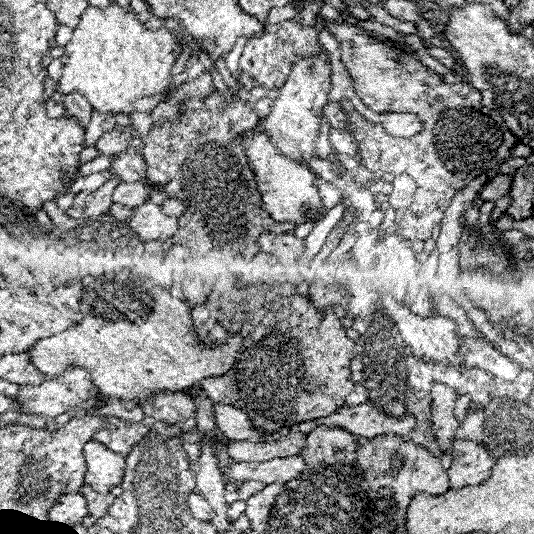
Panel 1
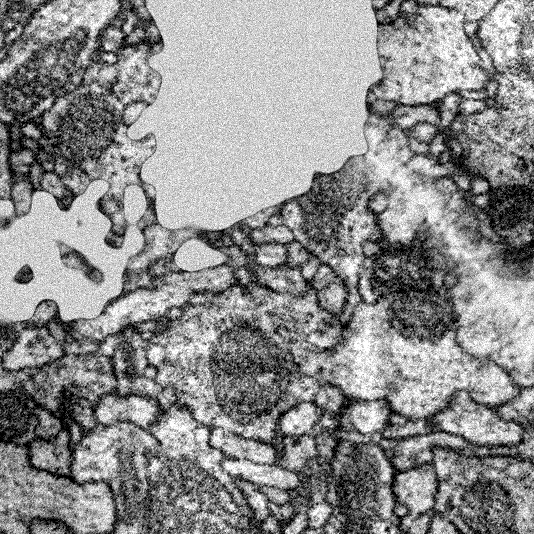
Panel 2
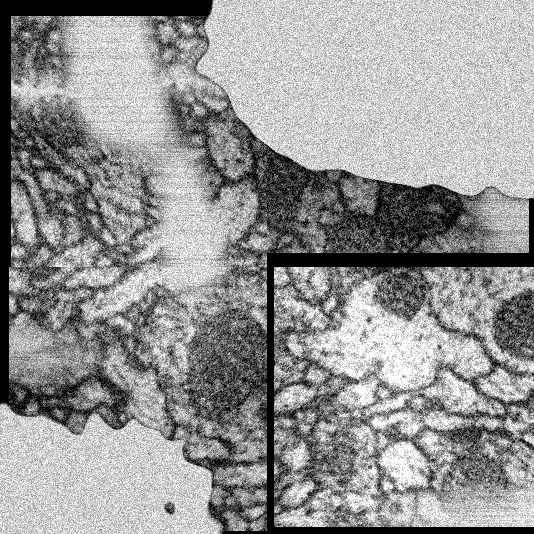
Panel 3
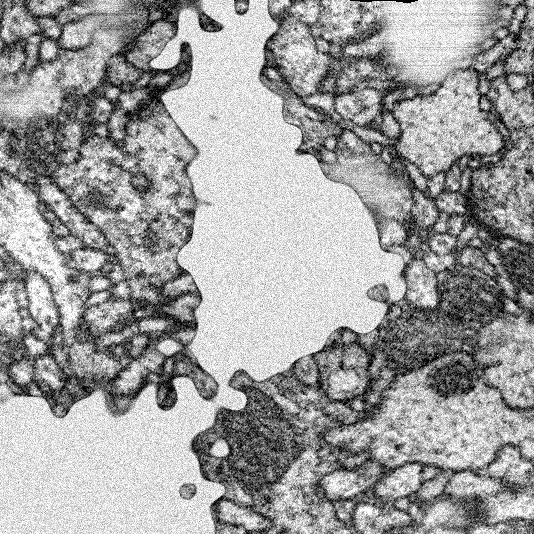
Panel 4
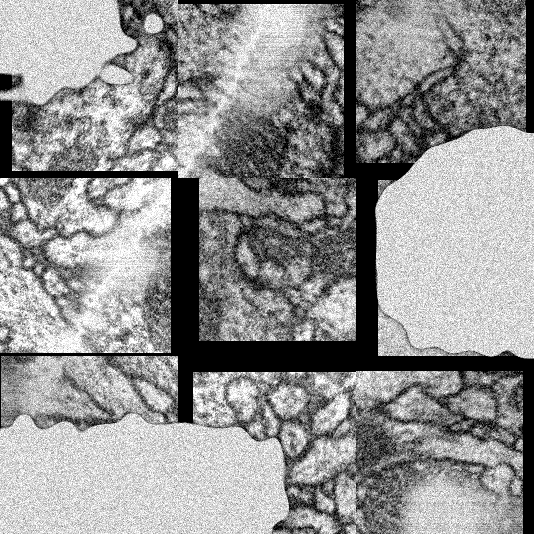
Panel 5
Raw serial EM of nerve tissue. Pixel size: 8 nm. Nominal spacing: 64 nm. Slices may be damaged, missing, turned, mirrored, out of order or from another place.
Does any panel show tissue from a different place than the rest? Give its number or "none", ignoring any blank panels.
none

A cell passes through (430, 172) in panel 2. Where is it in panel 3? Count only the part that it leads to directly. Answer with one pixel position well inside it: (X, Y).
(360, 192)

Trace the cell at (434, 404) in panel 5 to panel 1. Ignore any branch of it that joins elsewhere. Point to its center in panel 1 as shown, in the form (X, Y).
(74, 390)

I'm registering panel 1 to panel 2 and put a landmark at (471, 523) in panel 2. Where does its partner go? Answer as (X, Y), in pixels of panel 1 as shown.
(45, 496)

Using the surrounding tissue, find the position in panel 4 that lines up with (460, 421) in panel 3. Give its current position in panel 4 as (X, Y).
(509, 498)

